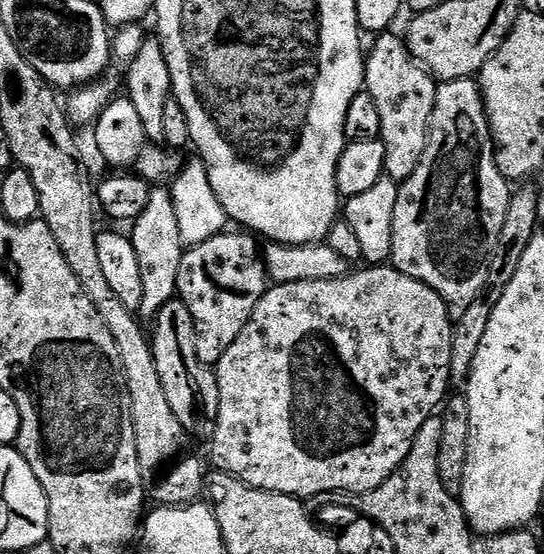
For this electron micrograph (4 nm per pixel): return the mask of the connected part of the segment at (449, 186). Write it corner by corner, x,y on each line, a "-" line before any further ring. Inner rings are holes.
469,78
439,83
437,97
433,105
433,117
429,121
427,148
421,157
421,165
417,165
417,169
413,169
413,173
409,178
404,183
399,184
397,209
393,209
393,249
391,250
389,263
390,266
397,268
401,273
429,285
429,289
437,292
446,301
447,311
451,314
452,320
459,320
461,313
465,313
465,309
469,309
470,303
477,298
477,293
481,293
481,289
485,285
485,277
489,273
491,254
495,251
497,237
501,237
501,225
505,225
505,213
509,209
509,201
513,194
512,188
507,187
510,187
509,181
503,176
501,169
497,169
495,140
491,138
489,121
483,104
483,94
479,92
478,82
474,78

